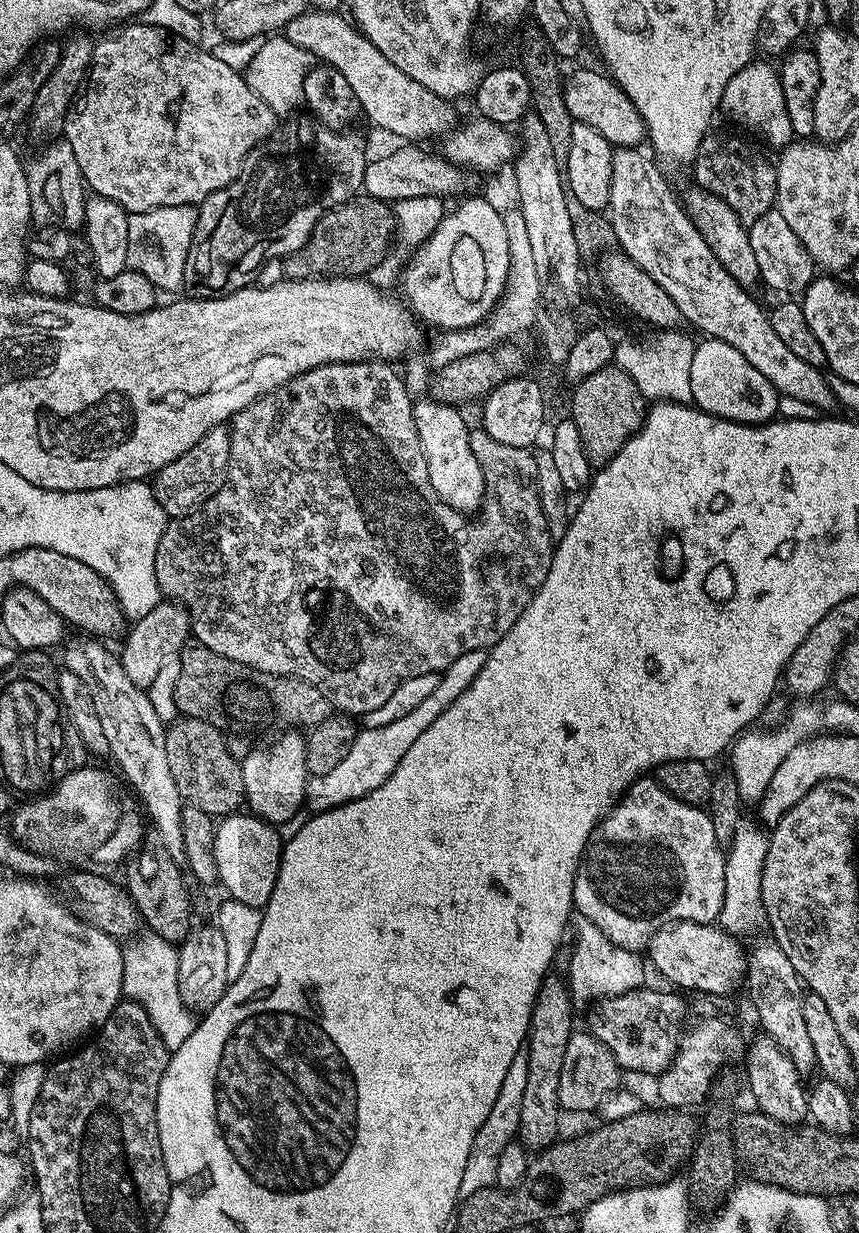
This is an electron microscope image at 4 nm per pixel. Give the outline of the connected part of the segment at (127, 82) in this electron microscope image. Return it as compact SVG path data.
M132 22L119 30L113 31L104 41L97 43L92 50L92 65L76 99L68 110L68 117L64 119L64 132L92 131L92 140L84 140L74 147L74 158L78 158L78 166L84 175L84 183L95 195L105 196L123 206L125 212L149 212L166 206L199 206L210 194L224 188L244 167L244 159L248 152L259 146L263 140L269 139L277 131L278 115L250 88L245 77L235 72L224 60L203 52L202 47L180 38L158 26L143 22Z

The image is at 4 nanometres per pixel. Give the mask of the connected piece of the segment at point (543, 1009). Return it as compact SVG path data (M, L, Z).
M552 974L545 975L544 981L536 989L536 1001L530 1010L526 1041L528 1073L526 1090L522 1094L518 1140L528 1150L543 1150L558 1140L556 1131L560 1128L560 1116L562 1117L560 1071L566 1058L568 1039L574 1031L572 1008L574 1009L574 1001L567 983L561 977L559 980Z

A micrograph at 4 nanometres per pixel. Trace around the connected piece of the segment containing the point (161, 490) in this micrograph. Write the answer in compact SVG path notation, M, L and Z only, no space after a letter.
M223 425L215 427L194 446L190 446L186 454L174 458L174 462L162 466L162 470L156 473L151 481L152 492L158 498L158 506L162 506L162 510L169 518L187 516L224 485L230 454L228 433L229 429Z

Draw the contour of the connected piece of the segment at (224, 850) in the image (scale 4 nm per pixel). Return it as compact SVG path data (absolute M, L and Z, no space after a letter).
M235 812L223 817L215 827L215 864L219 883L229 892L229 897L242 904L263 909L268 904L277 882L284 843L273 825L248 812Z

